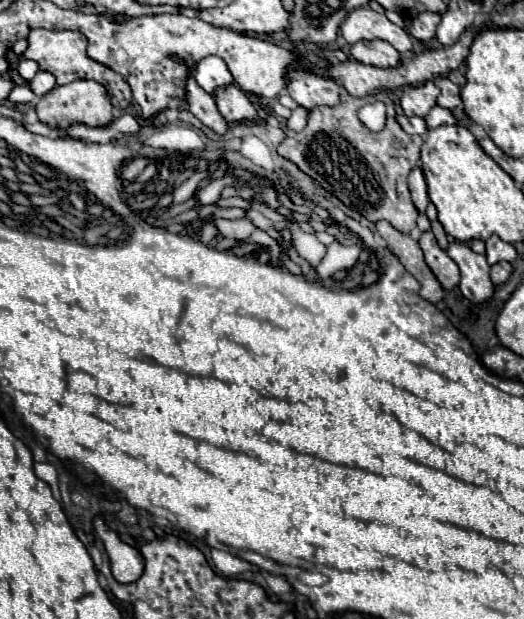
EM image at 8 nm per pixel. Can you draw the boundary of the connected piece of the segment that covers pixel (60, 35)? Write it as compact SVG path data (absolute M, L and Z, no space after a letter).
M32 30L30 36L28 36L28 42L30 42L30 46L24 52L24 58L36 60L42 70L52 72L56 76L58 84L68 84L68 82L72 82L76 78L90 78L90 80L100 82L108 90L114 108L126 110L128 104L132 102L132 90L130 90L128 82L124 80L124 76L120 76L112 68L92 60L86 54L88 38L82 32L76 32L76 30Z

